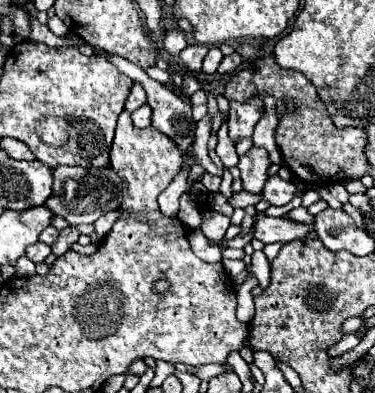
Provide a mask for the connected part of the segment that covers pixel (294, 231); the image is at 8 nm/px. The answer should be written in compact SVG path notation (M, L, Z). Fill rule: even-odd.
M259 214L257 216L257 226L253 238L261 240L263 244L273 244L273 242L291 242L291 240L303 240L313 232L313 224L301 224L289 218L269 218Z

